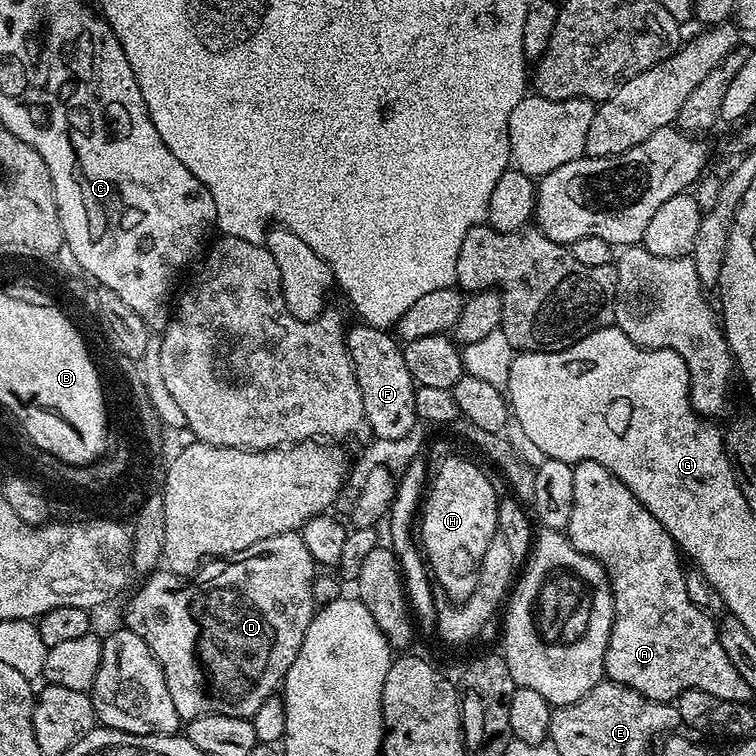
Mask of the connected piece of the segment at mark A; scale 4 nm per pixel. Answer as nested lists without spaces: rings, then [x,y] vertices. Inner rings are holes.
[[[581,460],[579,464],[575,465],[574,506],[570,510],[570,522],[566,529],[566,535],[579,552],[592,556],[604,568],[607,583],[610,585],[610,592],[612,588],[612,601],[610,601],[610,607],[614,613],[612,617],[612,633],[608,639],[608,649],[604,652],[604,670],[607,679],[613,680],[615,684],[632,688],[638,694],[642,694],[651,700],[662,700],[665,702],[675,701],[683,692],[691,688],[714,694],[720,700],[748,702],[753,699],[754,694],[750,690],[750,686],[746,686],[746,682],[738,674],[738,670],[734,670],[734,662],[730,662],[730,658],[726,658],[726,650],[722,650],[717,621],[698,606],[694,606],[694,602],[690,602],[690,594],[686,594],[685,569],[683,567],[680,568],[682,556],[673,542],[671,534],[664,529],[662,522],[658,522],[658,518],[654,518],[654,514],[650,514],[648,507],[616,475],[610,470],[606,470],[606,466],[602,466],[593,460]]]

